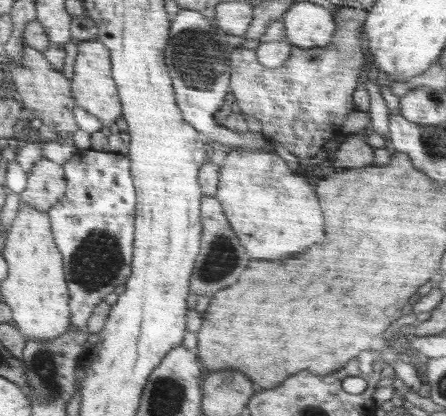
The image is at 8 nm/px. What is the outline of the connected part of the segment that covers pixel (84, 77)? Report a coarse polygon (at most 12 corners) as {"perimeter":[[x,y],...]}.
{"perimeter":[[78,42],[75,104],[110,127],[121,116],[110,49]]}

